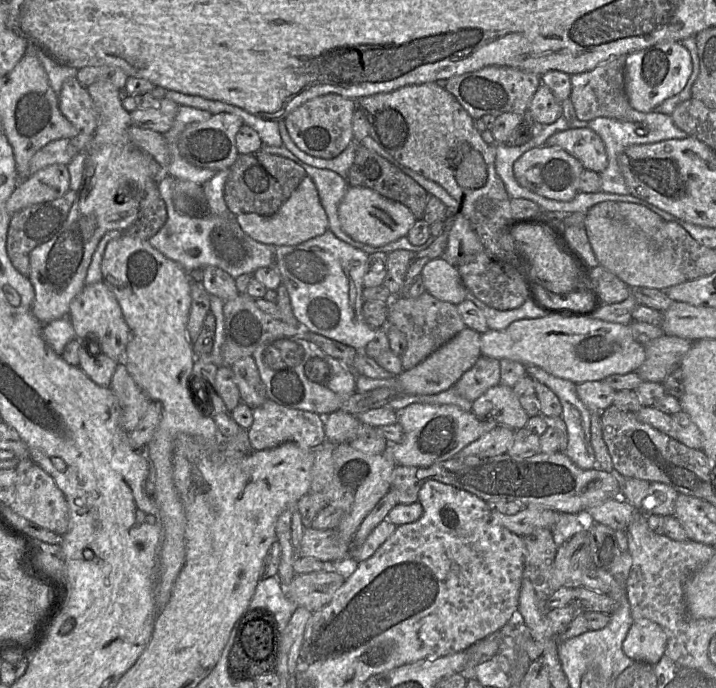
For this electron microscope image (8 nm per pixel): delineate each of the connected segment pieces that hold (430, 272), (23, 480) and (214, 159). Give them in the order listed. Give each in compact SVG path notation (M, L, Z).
M442 257L425 264L422 278L426 291L441 301L457 306L466 299L466 287L457 267Z
M30 458L18 459L19 463L15 468L15 498L9 507L36 525L58 535L64 535L69 523L69 508L65 496L53 478Z
M218 113L206 121L191 123L179 136L179 153L188 163L198 168L215 172L230 169L239 156L235 137L243 124L240 117L231 113Z

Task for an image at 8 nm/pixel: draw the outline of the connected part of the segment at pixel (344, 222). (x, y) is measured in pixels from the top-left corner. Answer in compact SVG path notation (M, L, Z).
M349 186L341 200L338 215L343 231L354 240L379 247L407 237L409 230L416 222L411 210L404 204L390 200L378 192L365 188Z

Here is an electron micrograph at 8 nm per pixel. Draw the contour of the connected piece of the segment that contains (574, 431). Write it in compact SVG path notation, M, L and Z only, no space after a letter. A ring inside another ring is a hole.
M526 365L526 372L534 381L546 385L559 399L562 406L561 419L566 424L568 444L566 455L580 468L592 469L596 466L596 457L591 444L591 412L576 393L577 384L555 377L543 369Z

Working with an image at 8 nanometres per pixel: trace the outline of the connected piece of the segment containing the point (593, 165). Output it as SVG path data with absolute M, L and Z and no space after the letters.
M589 127L569 128L548 138L546 145L561 148L578 159L586 170L603 172L608 164L604 142Z

